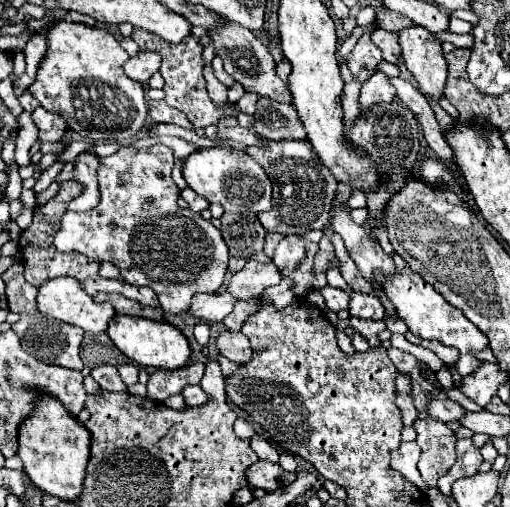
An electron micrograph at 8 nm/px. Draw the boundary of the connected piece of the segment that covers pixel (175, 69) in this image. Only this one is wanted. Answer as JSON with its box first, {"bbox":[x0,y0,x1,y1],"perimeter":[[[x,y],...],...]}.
{"bbox":[133,28,235,128],"perimeter":[[[133,28],[133,40],[139,44],[139,50],[149,50],[149,52],[159,52],[163,62],[161,62],[161,76],[165,78],[165,102],[173,108],[179,108],[181,112],[187,114],[187,118],[193,122],[195,128],[207,128],[211,124],[217,124],[219,118],[227,116],[227,114],[235,114],[235,110],[231,106],[225,108],[217,108],[205,90],[205,78],[203,78],[203,58],[201,58],[201,44],[195,36],[187,36],[187,40],[183,40],[183,44],[167,44],[167,40],[159,40],[159,36],[151,36],[151,32],[143,32],[143,28]]]}

